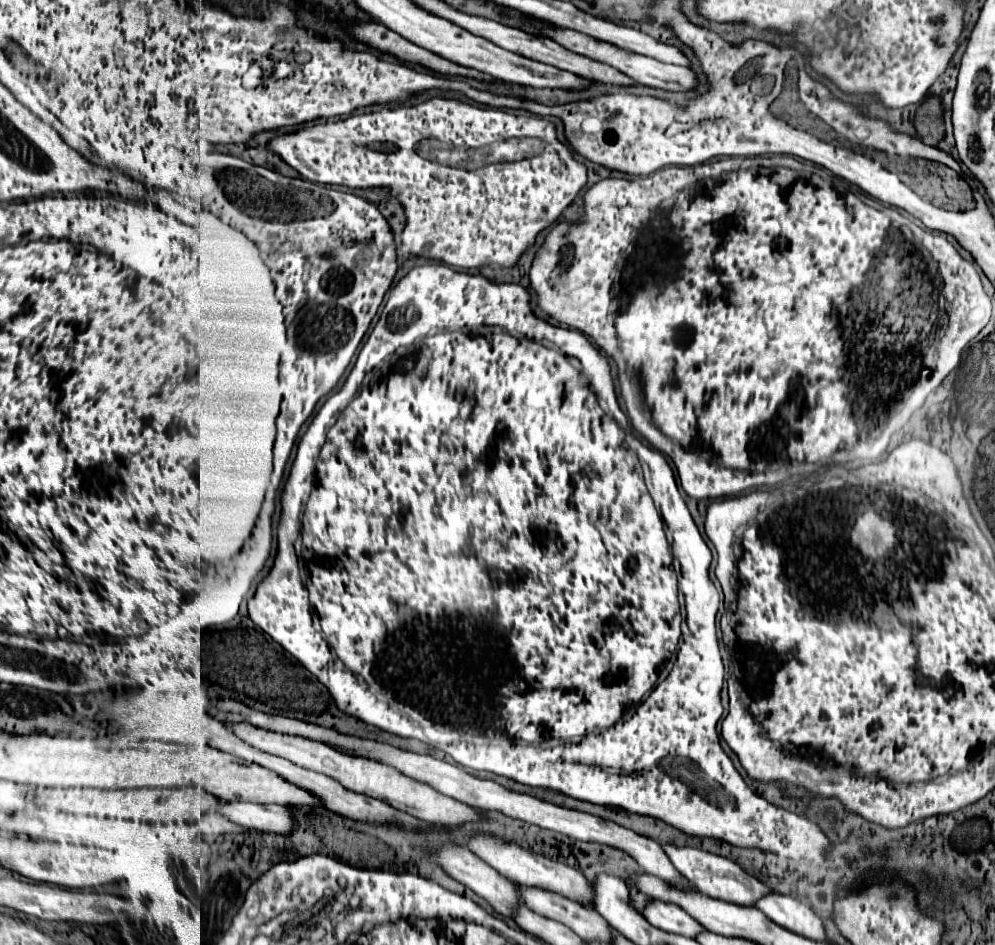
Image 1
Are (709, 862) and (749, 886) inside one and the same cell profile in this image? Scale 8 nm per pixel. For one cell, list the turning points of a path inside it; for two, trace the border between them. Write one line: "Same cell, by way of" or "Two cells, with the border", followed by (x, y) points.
Same cell, by way of (746, 882)

